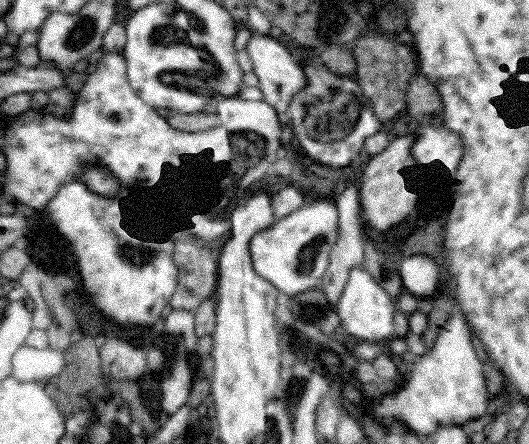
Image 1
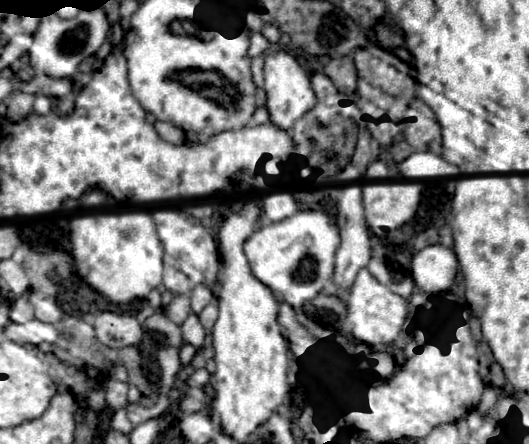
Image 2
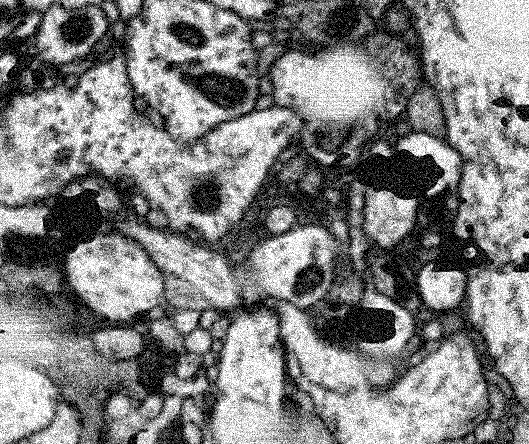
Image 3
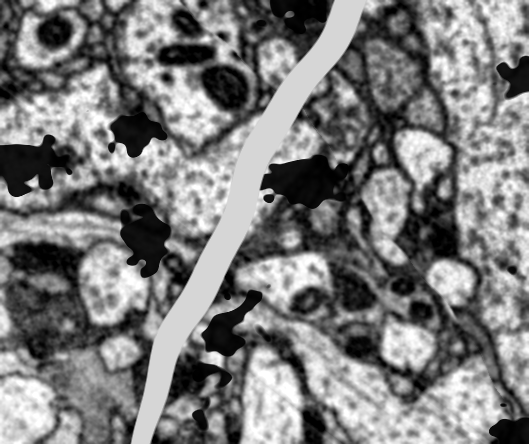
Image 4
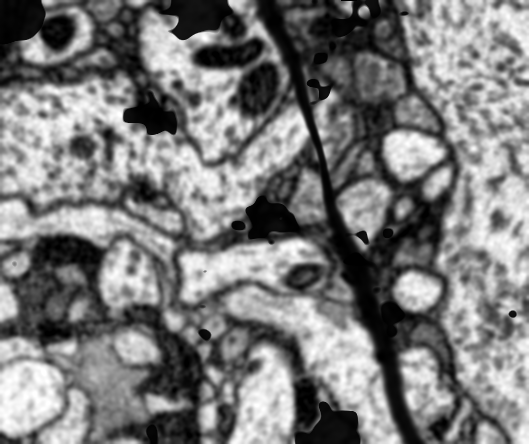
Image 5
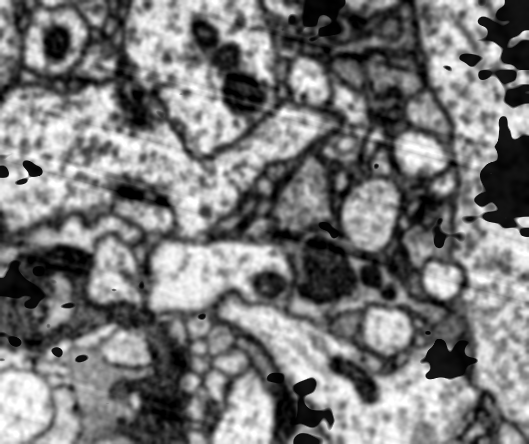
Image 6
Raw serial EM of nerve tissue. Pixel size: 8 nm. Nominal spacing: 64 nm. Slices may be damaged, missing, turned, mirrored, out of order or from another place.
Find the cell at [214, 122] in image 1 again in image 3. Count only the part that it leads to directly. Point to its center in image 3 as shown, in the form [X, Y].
[157, 120]

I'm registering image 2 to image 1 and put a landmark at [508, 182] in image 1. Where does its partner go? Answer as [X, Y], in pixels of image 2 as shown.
[509, 185]

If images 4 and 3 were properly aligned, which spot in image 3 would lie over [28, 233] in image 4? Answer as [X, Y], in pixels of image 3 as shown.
[19, 229]

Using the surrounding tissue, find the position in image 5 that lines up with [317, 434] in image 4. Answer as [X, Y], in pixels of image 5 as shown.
[313, 410]

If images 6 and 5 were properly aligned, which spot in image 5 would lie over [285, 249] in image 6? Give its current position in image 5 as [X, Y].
[303, 244]

